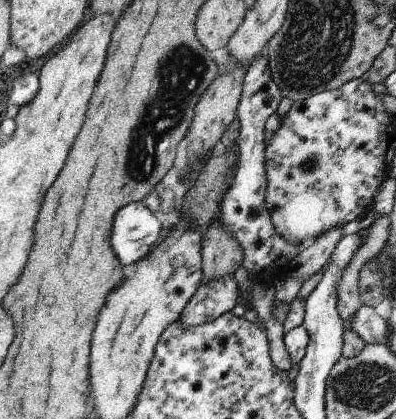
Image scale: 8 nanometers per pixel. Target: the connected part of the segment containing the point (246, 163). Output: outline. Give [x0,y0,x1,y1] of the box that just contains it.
[221,49,305,286]

